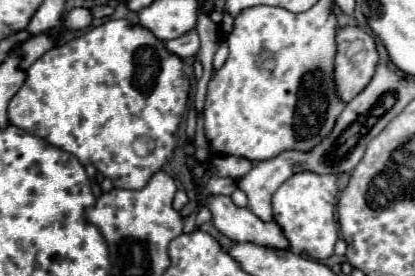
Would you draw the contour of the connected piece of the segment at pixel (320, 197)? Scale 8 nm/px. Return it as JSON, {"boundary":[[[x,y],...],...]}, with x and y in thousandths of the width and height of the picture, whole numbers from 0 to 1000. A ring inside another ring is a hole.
{"boundary":[[[713,627],[660,699],[660,793],[694,859],[708,917],[742,917],[757,938],[786,938],[805,917],[805,888],[814,873],[814,815],[800,786],[814,728],[810,714],[810,641],[761,627]]]}

